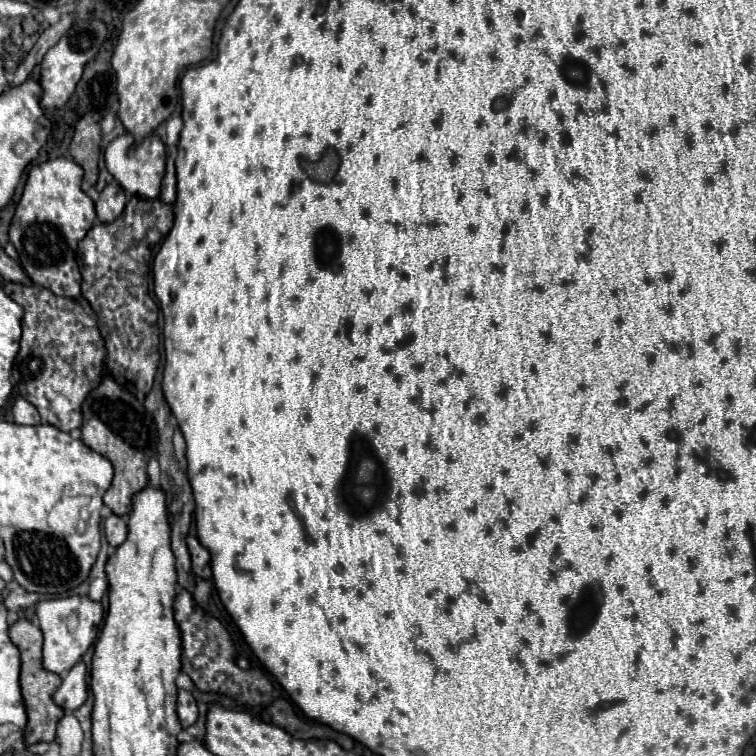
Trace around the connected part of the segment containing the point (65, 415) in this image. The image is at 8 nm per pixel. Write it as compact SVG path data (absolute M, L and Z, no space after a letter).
M5 284L5 292L23 308L21 348L13 362L13 382L41 414L41 422L53 424L63 432L81 428L81 404L99 386L105 368L105 344L97 328L97 316L87 300L55 296L37 284Z

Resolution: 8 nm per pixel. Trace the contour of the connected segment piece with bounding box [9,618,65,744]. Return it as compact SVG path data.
M19 618L11 628L9 636L13 644L21 652L21 680L23 680L23 700L27 706L27 726L25 726L25 742L35 744L35 742L53 742L55 740L55 730L59 720L63 718L65 710L53 702L53 692L59 688L61 678L55 672L49 672L41 664L41 646L43 646L43 634L37 626L33 626L27 618Z

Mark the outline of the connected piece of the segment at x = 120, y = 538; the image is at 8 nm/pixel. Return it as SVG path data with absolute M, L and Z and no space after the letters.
M111 514L105 520L105 536L107 536L107 542L113 548L121 546L125 542L125 538L127 538L127 522L125 522L125 518Z

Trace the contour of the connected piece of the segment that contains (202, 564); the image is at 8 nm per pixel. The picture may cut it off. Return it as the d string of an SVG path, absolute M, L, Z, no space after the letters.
M187 536L187 546L191 552L191 562L193 562L193 572L201 578L211 578L211 556L205 546L195 536Z

